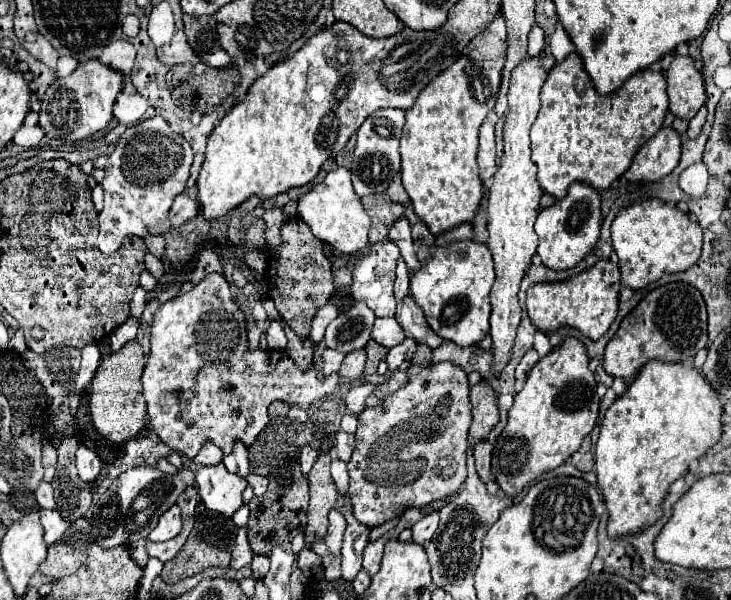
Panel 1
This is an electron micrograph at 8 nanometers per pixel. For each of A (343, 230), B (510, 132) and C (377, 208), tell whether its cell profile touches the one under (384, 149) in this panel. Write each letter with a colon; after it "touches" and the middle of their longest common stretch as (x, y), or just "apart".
A: touches (353, 185)
B: apart
C: touches (372, 193)

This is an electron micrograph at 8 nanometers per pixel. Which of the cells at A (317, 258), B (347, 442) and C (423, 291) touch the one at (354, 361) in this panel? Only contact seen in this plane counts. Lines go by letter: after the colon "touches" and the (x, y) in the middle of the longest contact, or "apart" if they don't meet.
A: apart
B: apart
C: apart

